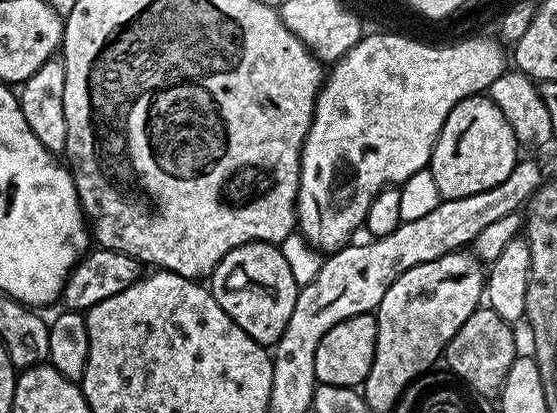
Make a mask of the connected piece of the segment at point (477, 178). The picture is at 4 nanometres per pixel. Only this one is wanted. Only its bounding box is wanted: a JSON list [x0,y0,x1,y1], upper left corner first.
[428,94,520,200]

